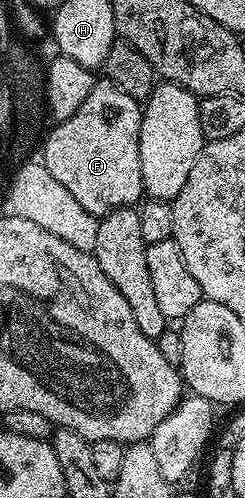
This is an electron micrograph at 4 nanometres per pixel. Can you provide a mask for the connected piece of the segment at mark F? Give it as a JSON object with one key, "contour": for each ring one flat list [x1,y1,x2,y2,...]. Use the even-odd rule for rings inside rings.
{"contour":[[97,80,75,116,52,127,54,130,45,142,45,167,87,212,104,216,112,210,136,207,142,201,143,172,139,164,142,109,142,103,127,96,121,87]]}

